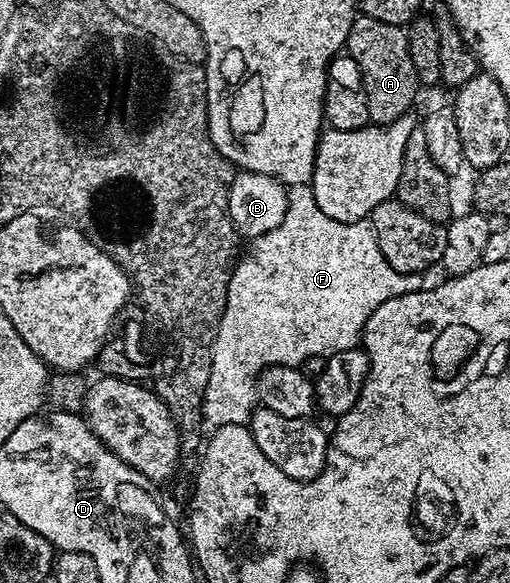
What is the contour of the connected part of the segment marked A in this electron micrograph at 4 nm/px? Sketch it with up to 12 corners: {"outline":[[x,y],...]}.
{"outline":[[357,16],[346,53],[372,105],[417,104],[408,34]]}

